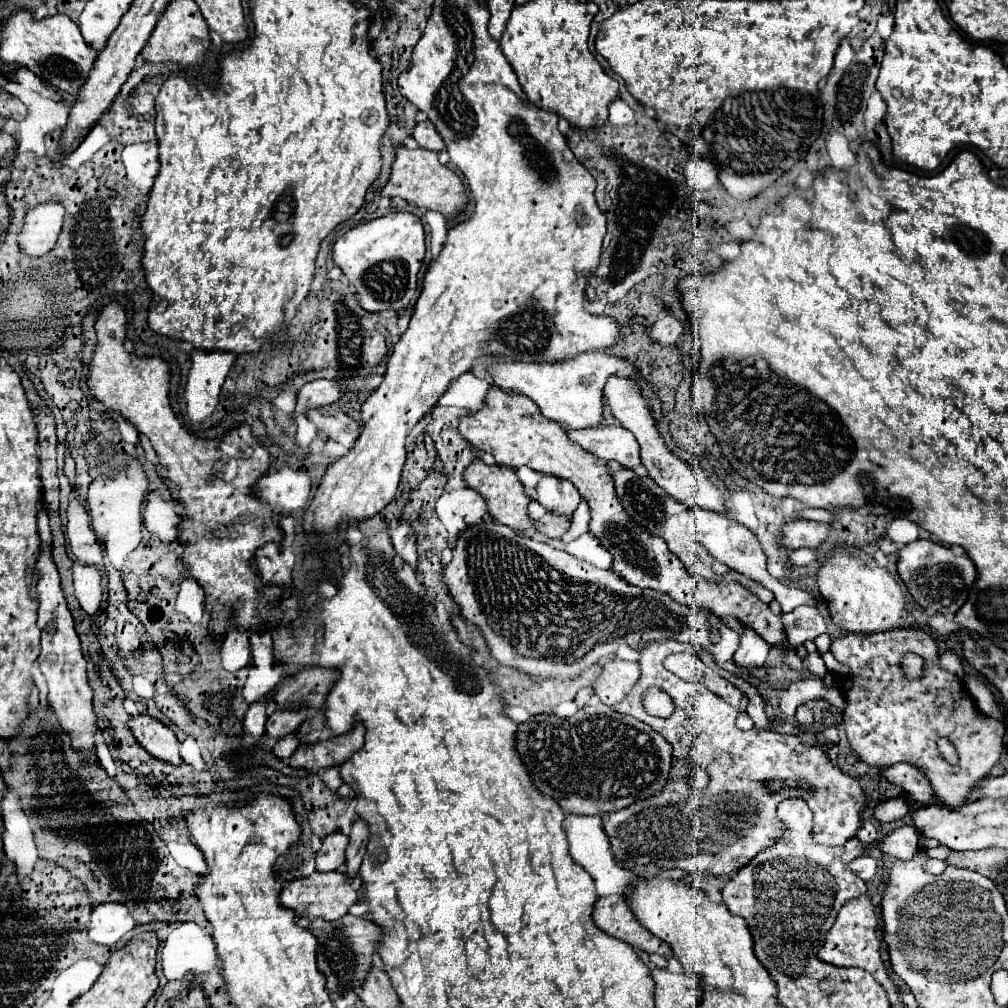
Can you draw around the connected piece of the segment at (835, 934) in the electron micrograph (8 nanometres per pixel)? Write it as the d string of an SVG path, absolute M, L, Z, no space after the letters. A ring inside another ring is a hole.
M862 894L850 902L846 902L834 922L834 926L830 928L824 946L818 952L820 960L836 964L836 966L854 966L854 968L862 968L866 972L870 972L888 992L890 996L890 1004L900 1004L898 1002L898 994L896 994L896 986L890 980L884 962L880 958L880 938L878 938L878 916L876 916L876 906L872 904L868 894Z

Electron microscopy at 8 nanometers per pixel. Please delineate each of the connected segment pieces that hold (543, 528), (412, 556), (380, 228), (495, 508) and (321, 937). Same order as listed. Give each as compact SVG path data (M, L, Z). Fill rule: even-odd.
M546 512L544 518L534 520L536 530L542 532L542 534L546 534L548 538L562 538L568 532L570 524L572 524L570 518L558 516L558 514L552 514L552 512Z
M398 522L396 530L390 532L392 538L392 546L396 550L396 554L408 564L408 566L416 566L416 534L412 532L412 528L406 522Z
M390 212L348 230L334 244L334 262L348 276L360 296L360 306L368 312L402 312L416 294L416 278L424 260L422 220L410 212Z
M480 458L472 460L472 464L464 470L464 482L474 488L488 504L488 512L490 516L500 522L500 524L506 524L510 528L530 528L532 526L532 520L528 518L526 514L526 504L530 502L530 496L524 492L520 480L516 478L514 470L512 468L506 468L506 466L488 466L486 462L482 462Z
M346 914L340 920L328 922L322 918L316 918L310 922L310 930L318 938L318 968L326 974L326 988L332 996L342 996L346 992L360 994L362 984L372 968L374 956L378 952L378 944L382 938L382 928L374 922Z

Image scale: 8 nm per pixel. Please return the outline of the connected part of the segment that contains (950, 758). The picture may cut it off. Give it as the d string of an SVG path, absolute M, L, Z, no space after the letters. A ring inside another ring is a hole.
M938 738L938 750L942 754L942 758L948 762L948 764L958 764L958 752L954 748L954 744L948 740L948 738Z

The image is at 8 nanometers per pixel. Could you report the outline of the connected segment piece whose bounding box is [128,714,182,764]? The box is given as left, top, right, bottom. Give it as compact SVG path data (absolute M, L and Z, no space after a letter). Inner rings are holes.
M140 714L136 718L130 720L130 730L136 736L136 740L158 760L170 762L170 764L180 764L180 742L176 738L176 734L162 724L160 720L148 716L148 714Z

